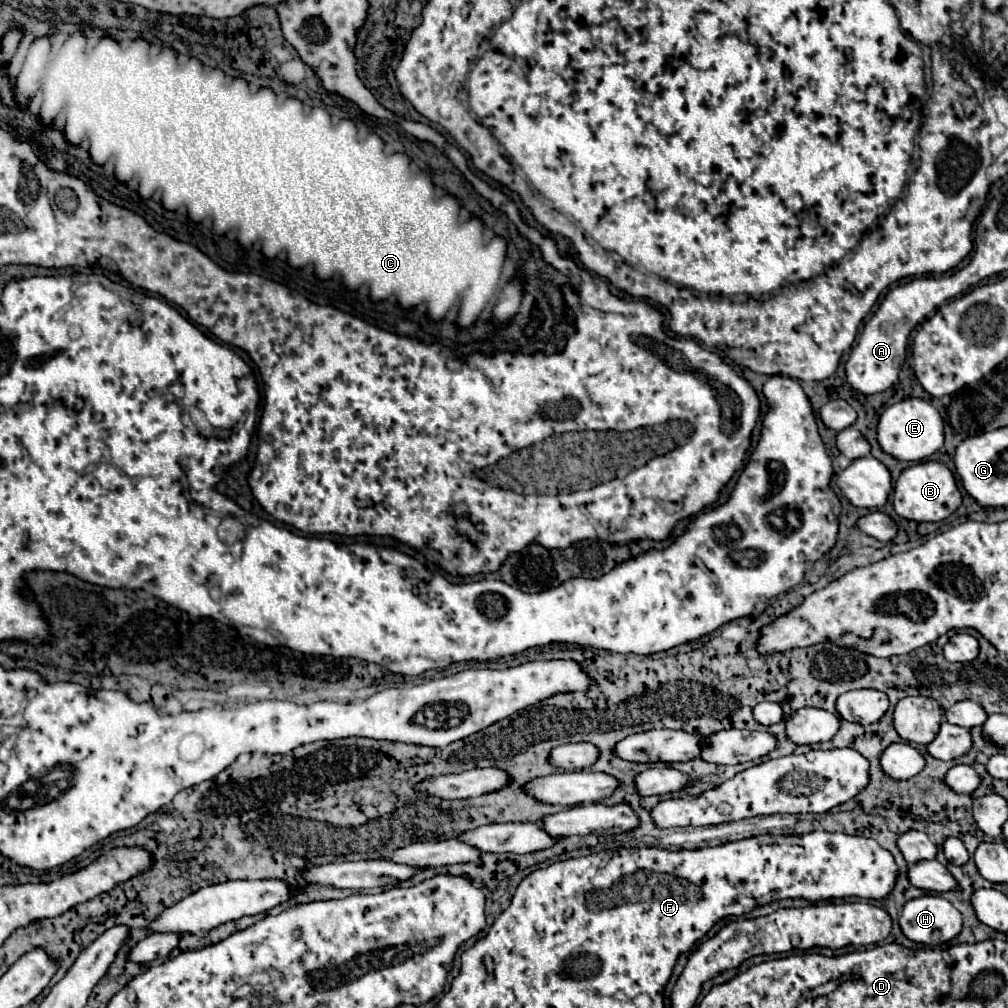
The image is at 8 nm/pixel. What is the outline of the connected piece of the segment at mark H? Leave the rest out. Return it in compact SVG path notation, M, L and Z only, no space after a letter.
M921 896L905 902L899 926L909 940L935 946L961 932L961 914L943 896Z

